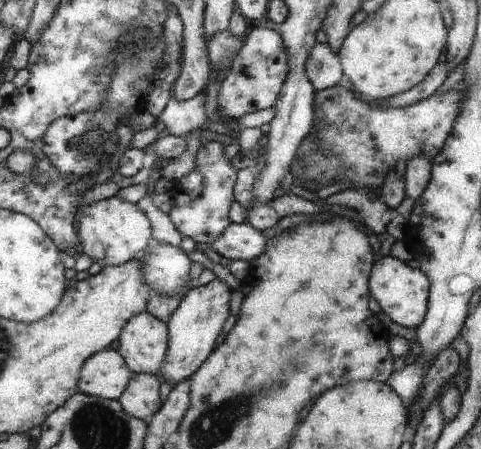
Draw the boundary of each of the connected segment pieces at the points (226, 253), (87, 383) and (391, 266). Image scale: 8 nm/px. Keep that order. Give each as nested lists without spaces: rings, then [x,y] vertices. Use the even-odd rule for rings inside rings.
[[[249,223],[229,224],[221,237],[215,238],[211,244],[195,243],[195,250],[213,250],[227,260],[243,260],[249,262],[257,258],[267,244],[267,236],[255,230]]]
[[[105,349],[85,361],[80,392],[102,399],[119,400],[133,376],[128,362],[118,350]]]
[[[383,256],[374,260],[368,278],[368,293],[379,305],[379,312],[387,315],[392,322],[405,328],[417,328],[423,320],[428,301],[429,281],[419,270],[403,261]]]

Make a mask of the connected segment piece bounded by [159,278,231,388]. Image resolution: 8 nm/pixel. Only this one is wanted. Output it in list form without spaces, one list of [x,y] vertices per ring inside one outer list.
[[[217,278],[204,286],[191,286],[185,293],[185,300],[175,310],[169,322],[169,350],[159,378],[173,388],[183,380],[190,379],[200,365],[207,360],[215,340],[221,332],[225,318],[229,316],[229,286]]]

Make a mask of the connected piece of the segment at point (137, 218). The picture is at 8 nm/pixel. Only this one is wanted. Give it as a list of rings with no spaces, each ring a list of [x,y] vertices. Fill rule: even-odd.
[[[118,195],[83,207],[79,219],[80,244],[83,252],[88,257],[92,257],[93,246],[102,244],[105,257],[98,262],[103,267],[142,259],[154,238],[151,220],[147,214],[139,208],[138,204],[121,200]]]

